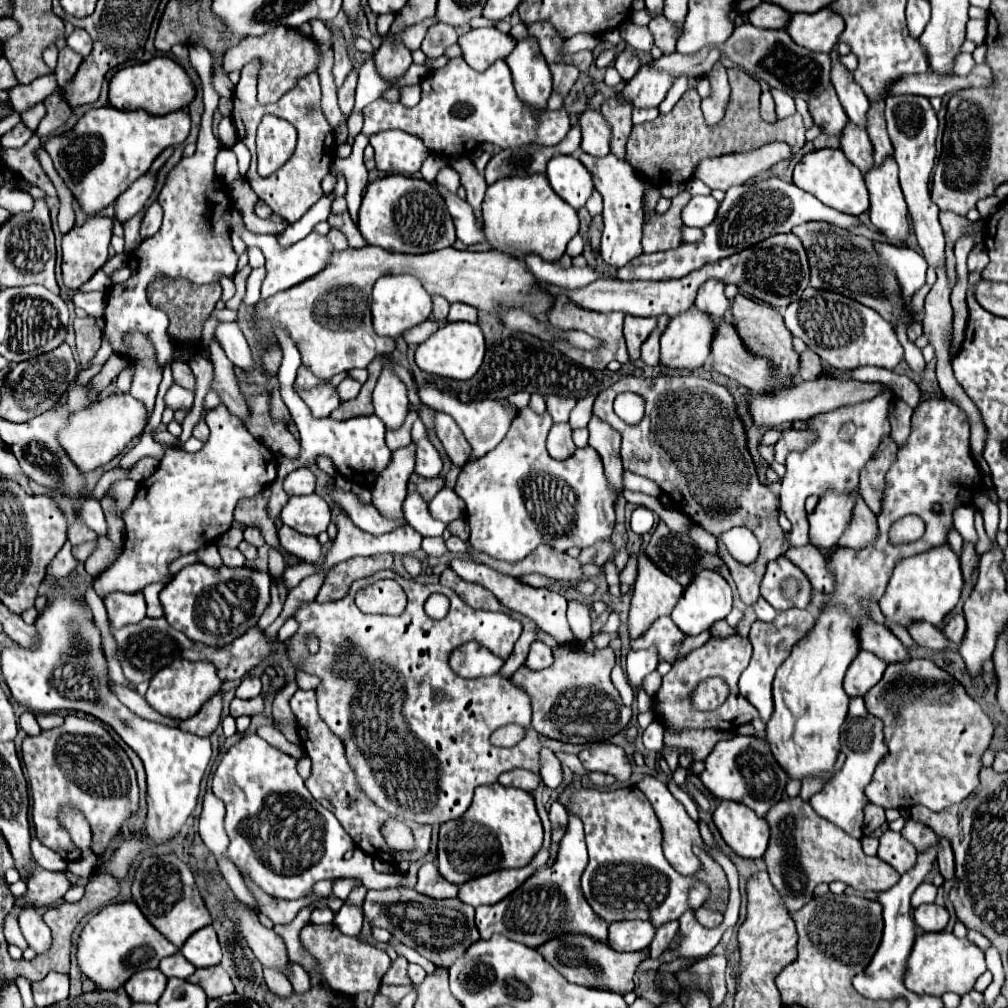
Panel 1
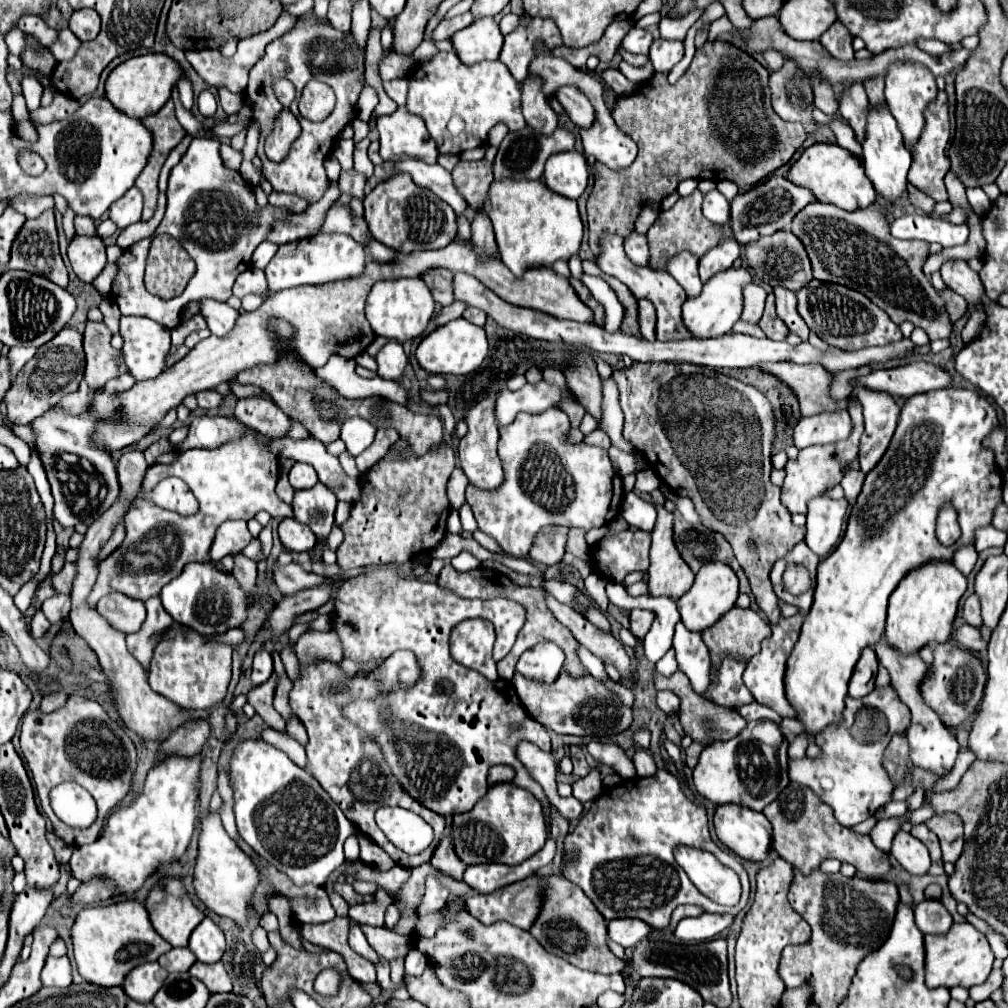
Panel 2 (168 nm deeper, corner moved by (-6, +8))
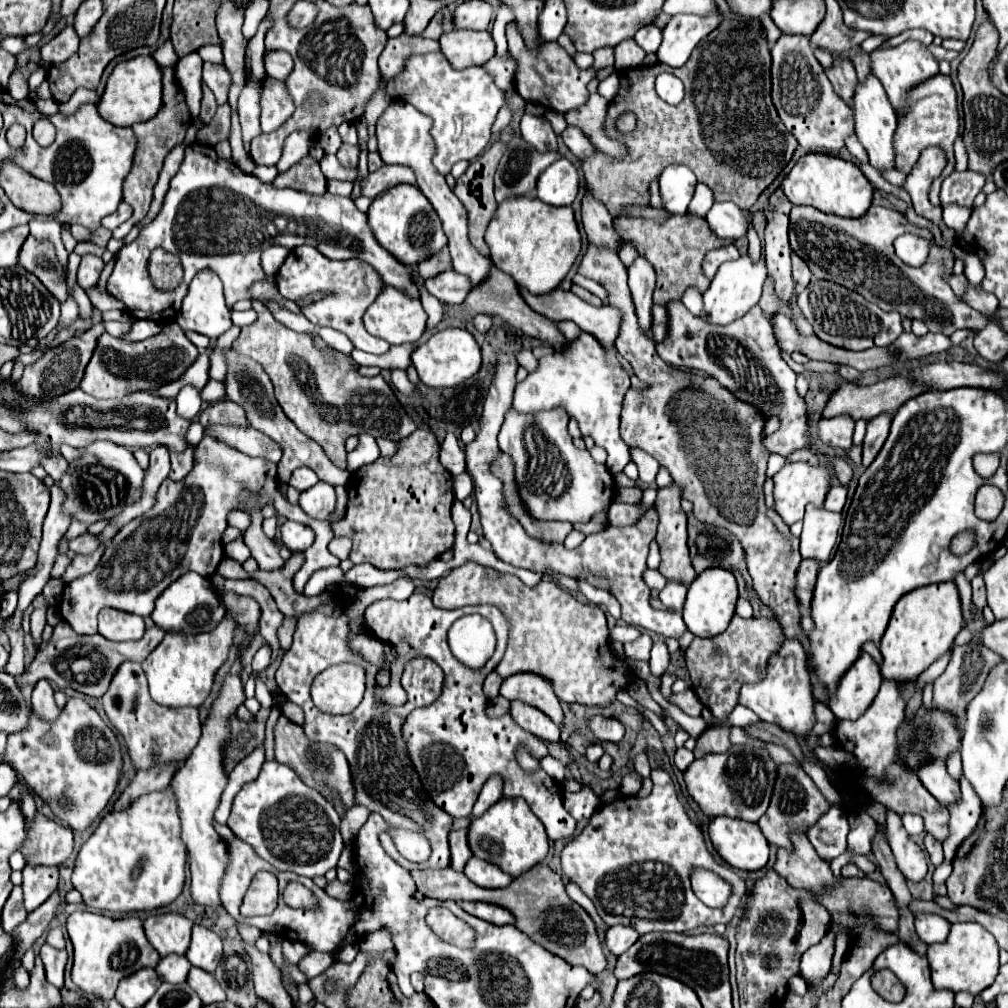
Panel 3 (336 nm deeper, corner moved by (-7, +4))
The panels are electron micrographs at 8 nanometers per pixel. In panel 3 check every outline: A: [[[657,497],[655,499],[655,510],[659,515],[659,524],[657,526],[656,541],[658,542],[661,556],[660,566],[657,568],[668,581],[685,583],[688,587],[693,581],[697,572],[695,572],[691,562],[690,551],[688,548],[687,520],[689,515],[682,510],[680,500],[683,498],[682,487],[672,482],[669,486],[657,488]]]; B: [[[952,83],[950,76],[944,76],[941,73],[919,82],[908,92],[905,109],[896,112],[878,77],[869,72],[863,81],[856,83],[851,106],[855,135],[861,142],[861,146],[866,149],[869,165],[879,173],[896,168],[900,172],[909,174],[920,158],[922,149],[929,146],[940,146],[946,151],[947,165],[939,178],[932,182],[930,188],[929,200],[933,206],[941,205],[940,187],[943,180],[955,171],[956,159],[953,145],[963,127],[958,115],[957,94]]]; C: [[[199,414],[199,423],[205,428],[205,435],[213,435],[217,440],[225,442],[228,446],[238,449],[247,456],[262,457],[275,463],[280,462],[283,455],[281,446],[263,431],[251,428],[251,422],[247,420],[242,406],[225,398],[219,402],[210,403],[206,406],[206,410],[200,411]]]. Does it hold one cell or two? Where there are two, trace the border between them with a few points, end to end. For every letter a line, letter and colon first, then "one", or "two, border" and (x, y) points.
A: one
B: two, border (898, 112), (892, 138), (895, 167)
C: two, border (250, 427), (242, 428), (233, 424), (213, 423), (205, 428)

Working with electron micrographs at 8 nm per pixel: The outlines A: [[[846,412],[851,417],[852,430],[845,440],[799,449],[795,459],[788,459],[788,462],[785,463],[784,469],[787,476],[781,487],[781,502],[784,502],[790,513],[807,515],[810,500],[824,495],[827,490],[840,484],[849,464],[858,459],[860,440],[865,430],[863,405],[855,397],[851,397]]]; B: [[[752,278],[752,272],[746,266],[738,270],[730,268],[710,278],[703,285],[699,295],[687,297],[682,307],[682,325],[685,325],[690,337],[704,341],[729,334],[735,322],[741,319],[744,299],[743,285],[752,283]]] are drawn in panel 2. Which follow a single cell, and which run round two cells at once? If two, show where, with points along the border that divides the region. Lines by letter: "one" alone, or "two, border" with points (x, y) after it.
A: one
B: one

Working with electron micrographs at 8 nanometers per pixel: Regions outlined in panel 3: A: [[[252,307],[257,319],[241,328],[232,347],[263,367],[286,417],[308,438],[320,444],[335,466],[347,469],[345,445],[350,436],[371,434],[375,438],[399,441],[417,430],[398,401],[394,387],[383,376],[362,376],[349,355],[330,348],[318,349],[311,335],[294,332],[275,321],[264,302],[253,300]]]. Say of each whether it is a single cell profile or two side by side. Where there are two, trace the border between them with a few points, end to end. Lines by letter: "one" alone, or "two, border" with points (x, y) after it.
A: one

